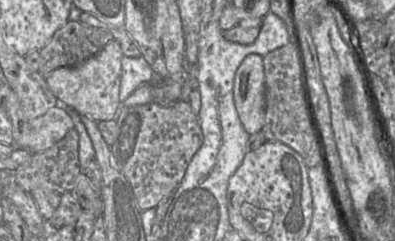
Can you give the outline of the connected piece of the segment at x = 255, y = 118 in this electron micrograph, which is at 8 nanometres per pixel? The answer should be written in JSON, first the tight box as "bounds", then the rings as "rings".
{"bounds":[233,55,265,135],"rings":[[[247,55],[238,67],[233,87],[240,121],[249,135],[261,131],[265,122],[265,74],[263,56]]]}

